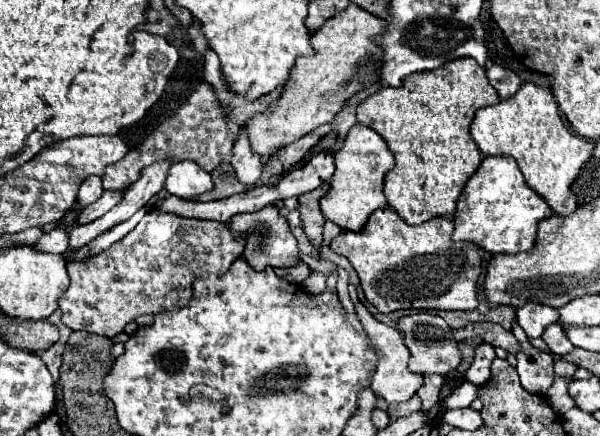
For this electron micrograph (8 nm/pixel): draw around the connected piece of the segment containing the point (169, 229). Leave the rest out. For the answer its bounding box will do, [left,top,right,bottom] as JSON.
[58,210,244,336]

